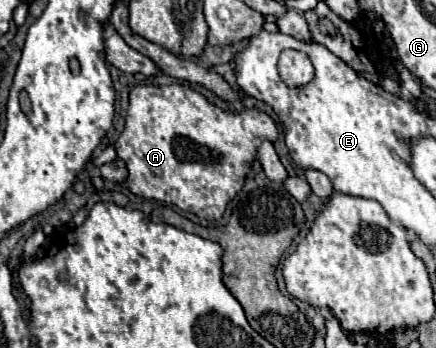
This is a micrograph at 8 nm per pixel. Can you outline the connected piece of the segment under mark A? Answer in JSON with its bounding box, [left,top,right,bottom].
[114,85,278,221]

